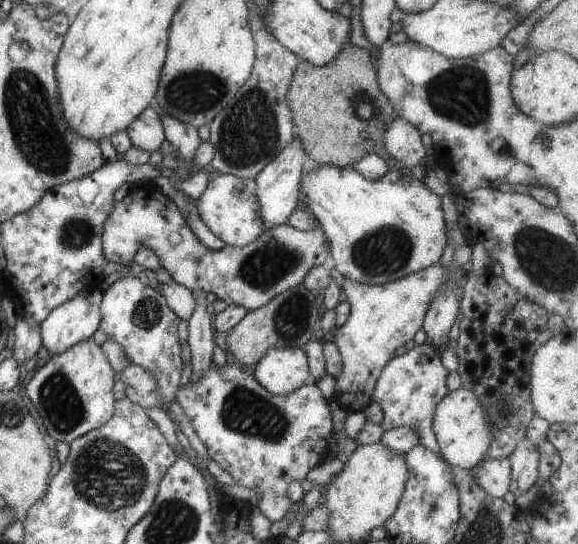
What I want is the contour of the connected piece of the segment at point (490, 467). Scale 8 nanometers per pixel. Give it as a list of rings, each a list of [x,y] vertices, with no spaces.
[[[510,458],[482,459],[477,465],[477,483],[494,498],[502,498],[510,491],[511,462]]]

